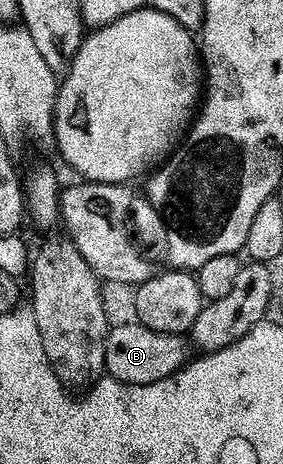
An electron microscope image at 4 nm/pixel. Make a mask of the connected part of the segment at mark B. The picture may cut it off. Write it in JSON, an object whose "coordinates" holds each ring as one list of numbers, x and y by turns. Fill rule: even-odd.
{"coordinates":[[139,322,131,323,120,324,117,328,116,325,109,327,104,355,104,371,107,375,127,384,149,384,162,382,162,378,170,378,170,374,180,371,189,363,189,341,183,335,166,334,150,330,150,326]]}

